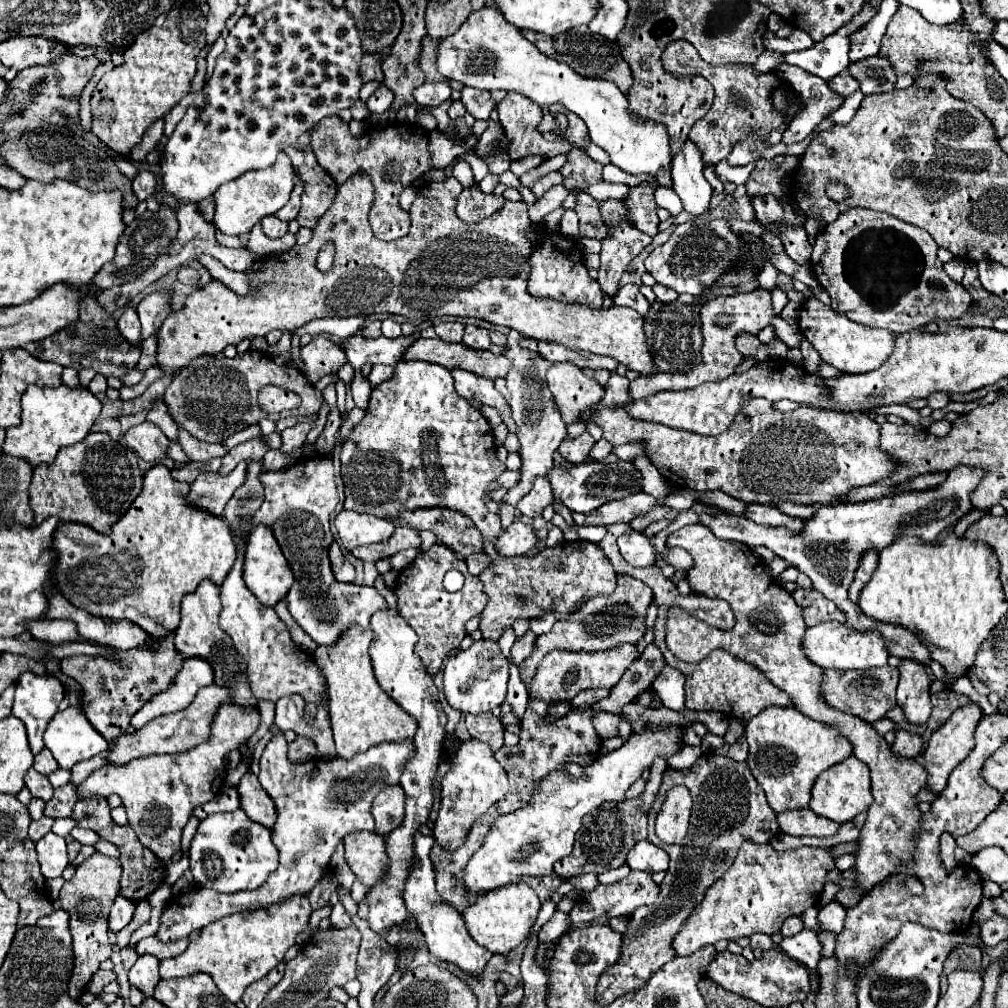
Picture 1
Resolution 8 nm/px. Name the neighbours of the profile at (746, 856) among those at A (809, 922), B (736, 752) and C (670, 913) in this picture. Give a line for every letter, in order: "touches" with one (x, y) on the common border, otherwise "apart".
A: touches (807, 908)
B: apart
C: touches (709, 886)

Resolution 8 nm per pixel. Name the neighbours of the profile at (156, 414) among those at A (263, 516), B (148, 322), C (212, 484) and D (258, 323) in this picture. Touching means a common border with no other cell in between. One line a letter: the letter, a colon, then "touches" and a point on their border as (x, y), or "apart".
A: apart
B: apart
C: apart
D: apart

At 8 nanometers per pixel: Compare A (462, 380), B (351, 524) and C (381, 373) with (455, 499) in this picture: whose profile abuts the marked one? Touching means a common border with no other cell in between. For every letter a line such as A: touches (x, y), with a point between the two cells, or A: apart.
A: touches (455, 389)
B: touches (370, 513)
C: touches (387, 379)

